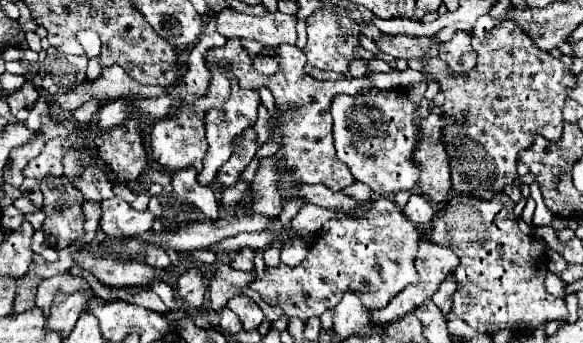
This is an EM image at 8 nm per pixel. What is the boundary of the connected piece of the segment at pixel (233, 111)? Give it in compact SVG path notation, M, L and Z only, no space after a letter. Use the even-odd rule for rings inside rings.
M234 81L232 83L230 99L222 105L222 109L210 109L210 111L206 111L206 139L208 139L210 147L208 147L206 157L204 157L204 169L196 177L198 185L206 187L206 185L210 185L214 181L216 171L220 169L220 165L230 159L230 155L234 151L234 145L236 145L236 139L242 137L242 133L248 131L256 123L258 105L260 105L260 95L256 91L240 89L238 83Z

